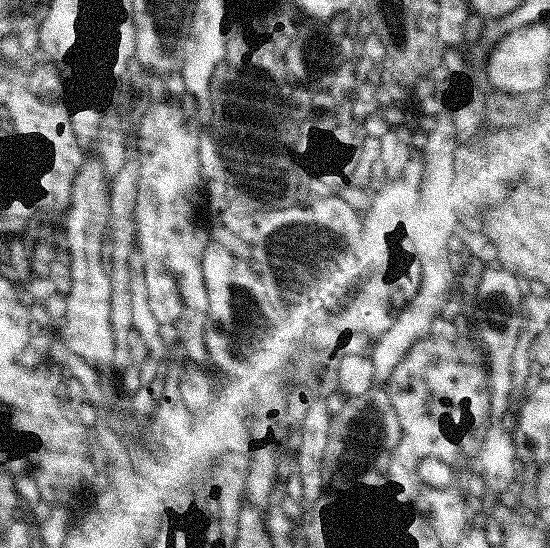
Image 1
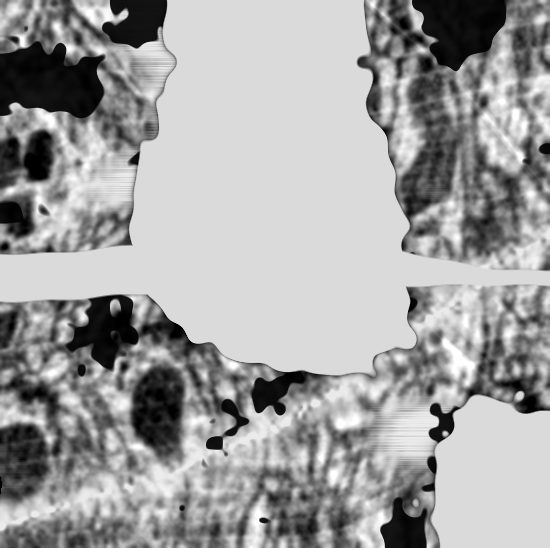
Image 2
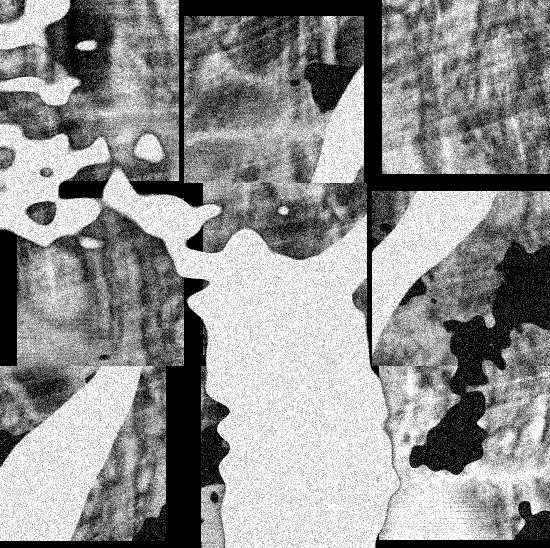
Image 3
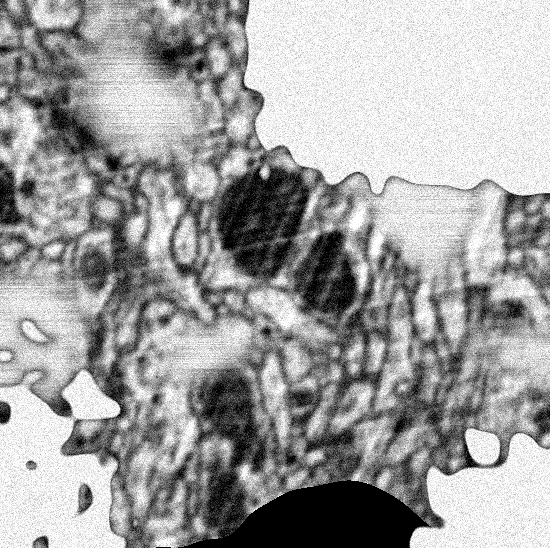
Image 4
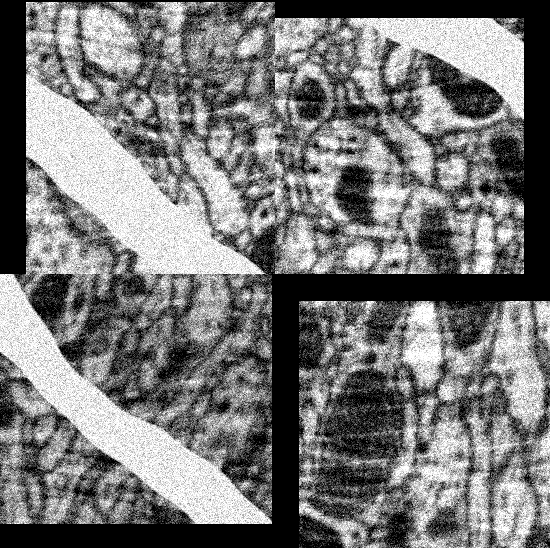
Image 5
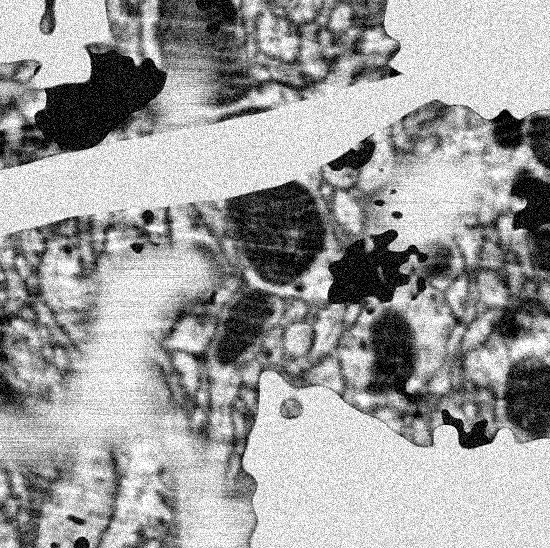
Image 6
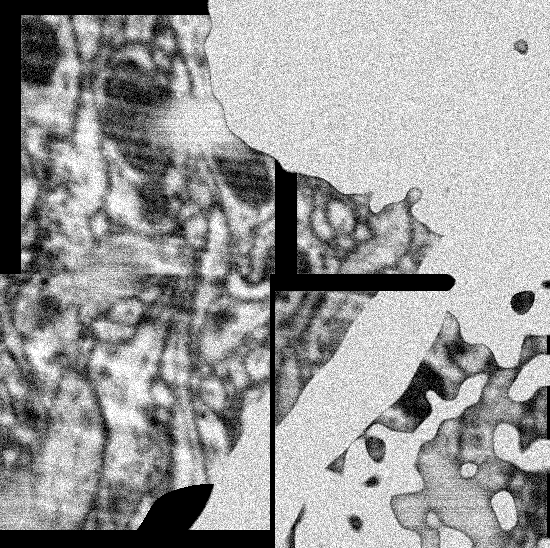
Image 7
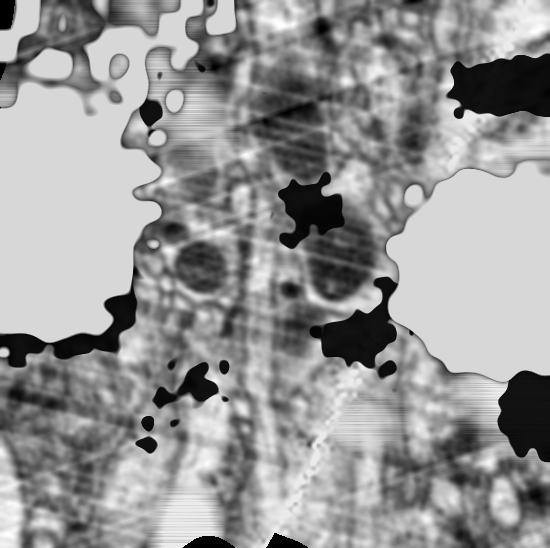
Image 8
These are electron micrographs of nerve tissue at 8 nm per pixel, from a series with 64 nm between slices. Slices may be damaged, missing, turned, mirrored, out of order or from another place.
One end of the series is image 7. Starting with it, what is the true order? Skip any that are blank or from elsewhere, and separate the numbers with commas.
7, 8, 3, 2, 6, 5, 1, 4

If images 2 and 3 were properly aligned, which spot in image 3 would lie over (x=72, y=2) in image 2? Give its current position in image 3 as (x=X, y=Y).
(x=24, y=298)

